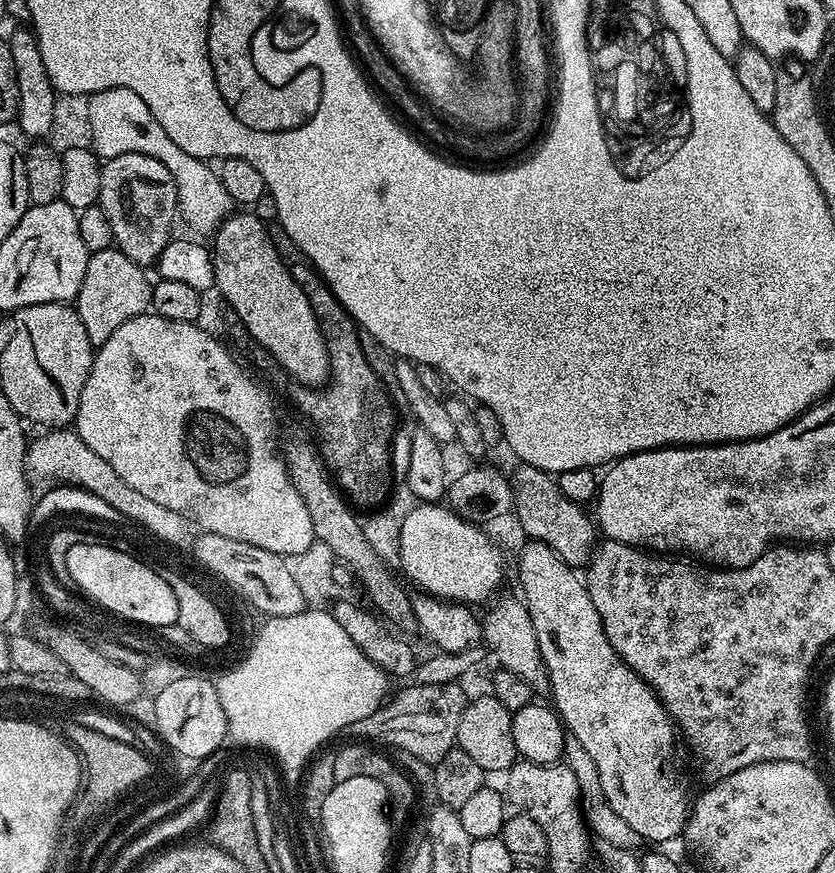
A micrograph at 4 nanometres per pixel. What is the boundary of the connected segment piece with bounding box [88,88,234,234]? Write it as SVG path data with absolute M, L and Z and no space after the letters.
M111 88L96 92L96 99L88 102L91 111L92 128L95 132L96 146L100 149L101 161L118 158L120 152L137 152L150 158L158 158L166 170L170 170L170 178L176 183L176 206L179 219L185 220L198 234L215 233L221 222L231 216L234 205L230 194L226 194L226 186L222 186L220 173L207 160L199 160L196 156L186 154L182 146L173 140L158 126L158 118L150 114L150 106L134 94L129 88Z

